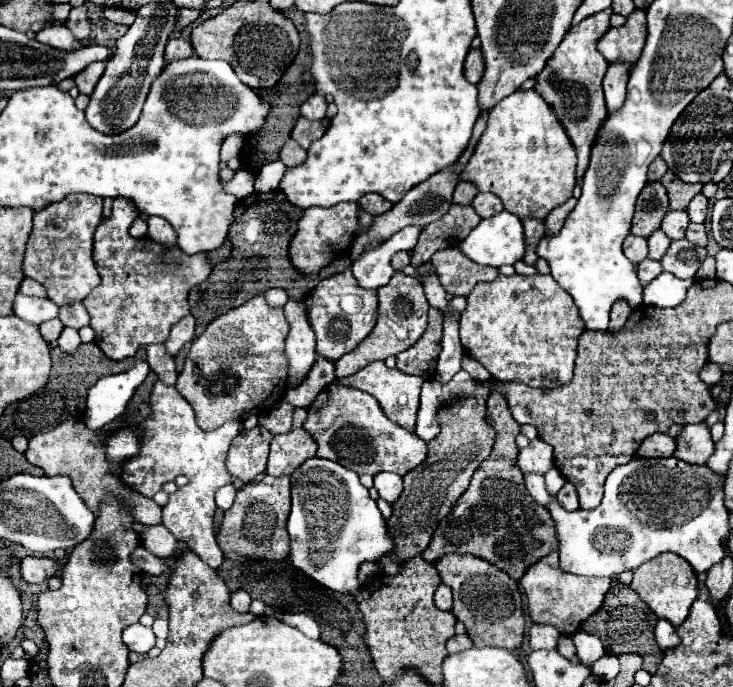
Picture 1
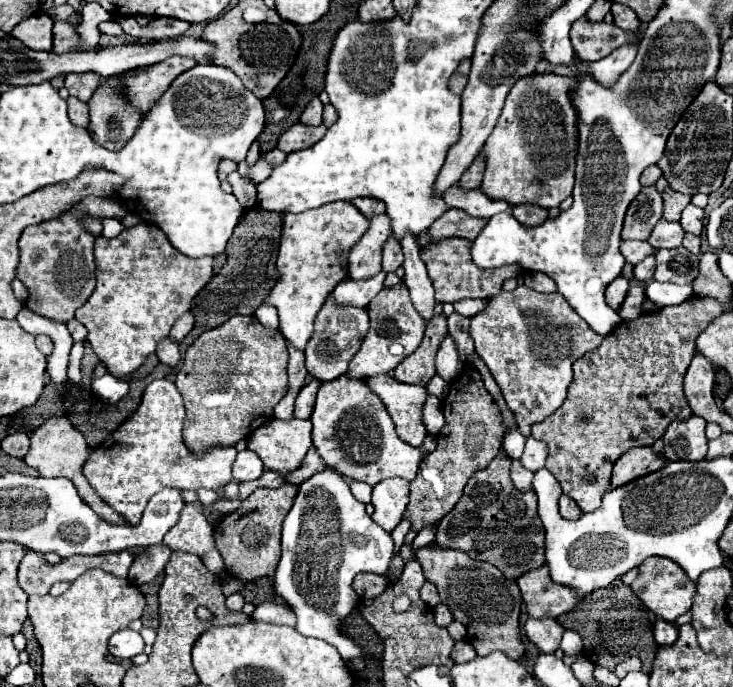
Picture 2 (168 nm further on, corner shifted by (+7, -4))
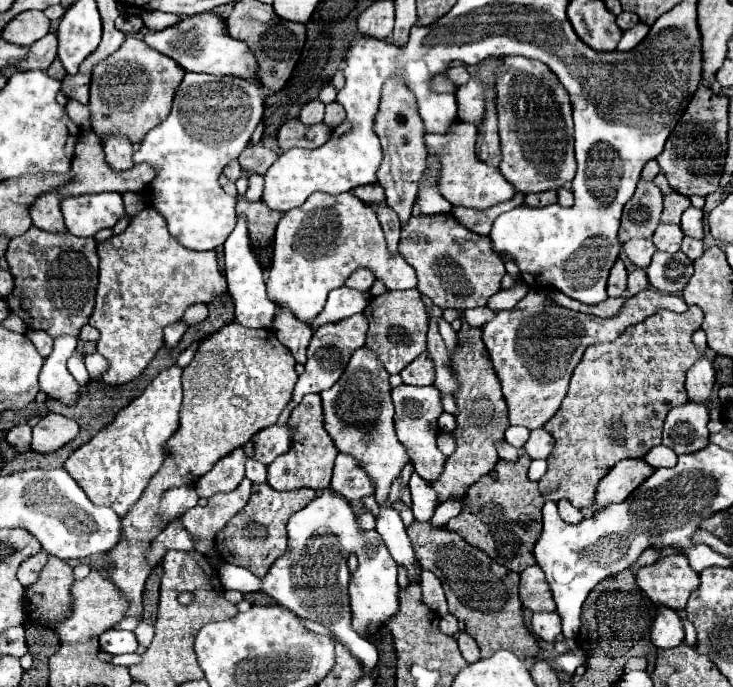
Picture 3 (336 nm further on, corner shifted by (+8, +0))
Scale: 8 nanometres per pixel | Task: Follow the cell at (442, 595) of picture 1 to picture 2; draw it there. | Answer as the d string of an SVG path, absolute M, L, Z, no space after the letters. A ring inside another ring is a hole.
M439 604L433 612L435 612L435 624L447 628L453 622L453 616L451 616L451 612L449 612L449 608L445 604Z

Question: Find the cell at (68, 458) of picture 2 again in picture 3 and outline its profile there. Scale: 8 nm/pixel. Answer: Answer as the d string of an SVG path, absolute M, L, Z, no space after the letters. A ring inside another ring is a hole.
M50 412L32 428L32 450L38 454L54 454L64 444L74 440L76 434L78 424L72 418Z

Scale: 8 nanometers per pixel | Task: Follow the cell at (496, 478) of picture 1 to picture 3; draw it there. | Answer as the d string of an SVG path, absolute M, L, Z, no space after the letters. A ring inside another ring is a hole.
M523 449L515 463L498 460L494 470L472 484L462 500L462 512L454 516L446 528L460 534L468 544L486 552L494 562L506 566L510 572L522 572L536 564L534 544L542 532L542 504L538 484L528 480L531 458ZM498 508L498 510L486 510Z

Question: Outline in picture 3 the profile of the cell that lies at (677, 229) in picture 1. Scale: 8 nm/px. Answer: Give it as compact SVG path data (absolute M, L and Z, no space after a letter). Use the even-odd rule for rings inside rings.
M658 224L654 236L652 236L652 242L658 250L662 252L678 252L680 250L680 244L682 244L682 228L678 224Z

